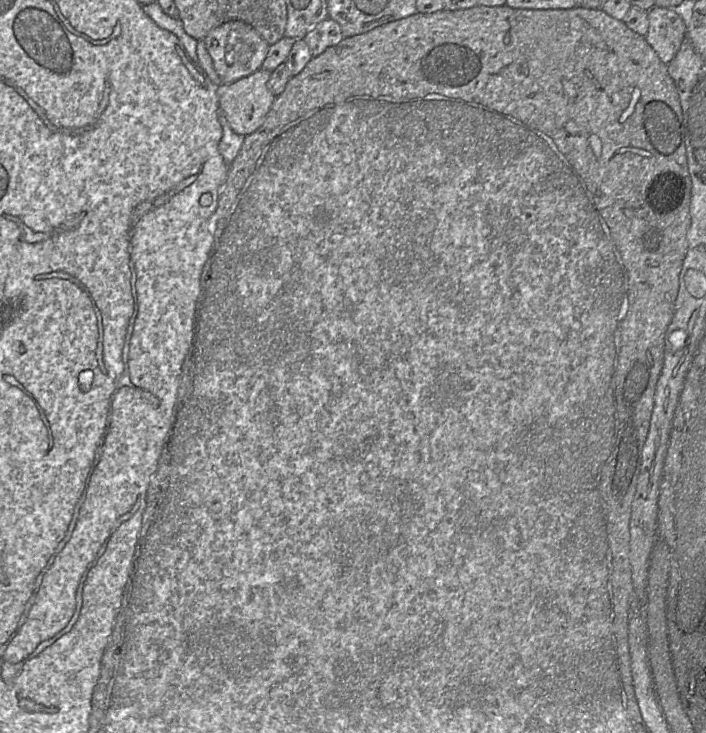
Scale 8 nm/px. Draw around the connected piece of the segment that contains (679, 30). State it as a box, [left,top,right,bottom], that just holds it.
[646,6,687,64]

